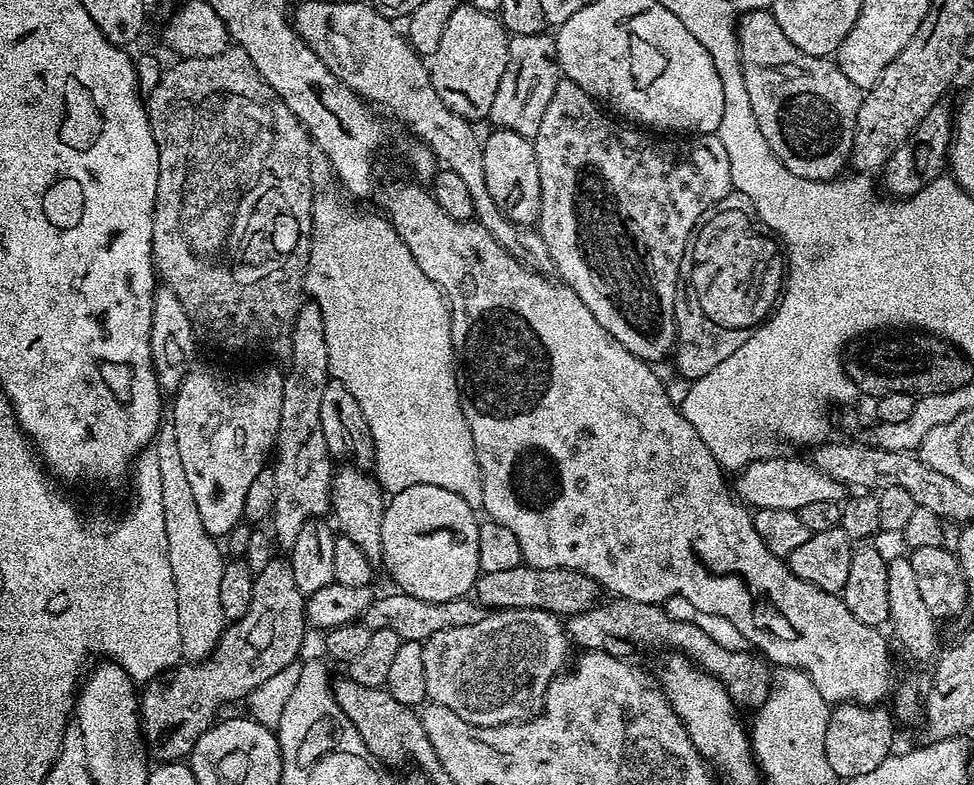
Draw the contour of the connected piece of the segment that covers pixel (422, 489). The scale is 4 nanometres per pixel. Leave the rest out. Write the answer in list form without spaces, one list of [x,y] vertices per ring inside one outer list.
[[[415,484],[409,488],[403,488],[395,493],[384,505],[384,517],[382,518],[382,568],[392,575],[392,580],[399,591],[410,594],[414,598],[422,598],[426,602],[450,602],[450,598],[468,596],[475,589],[476,578],[480,575],[480,563],[478,562],[478,530],[480,520],[478,519],[477,509],[468,505],[458,494],[450,490],[442,490],[442,486],[430,486],[429,484]]]

